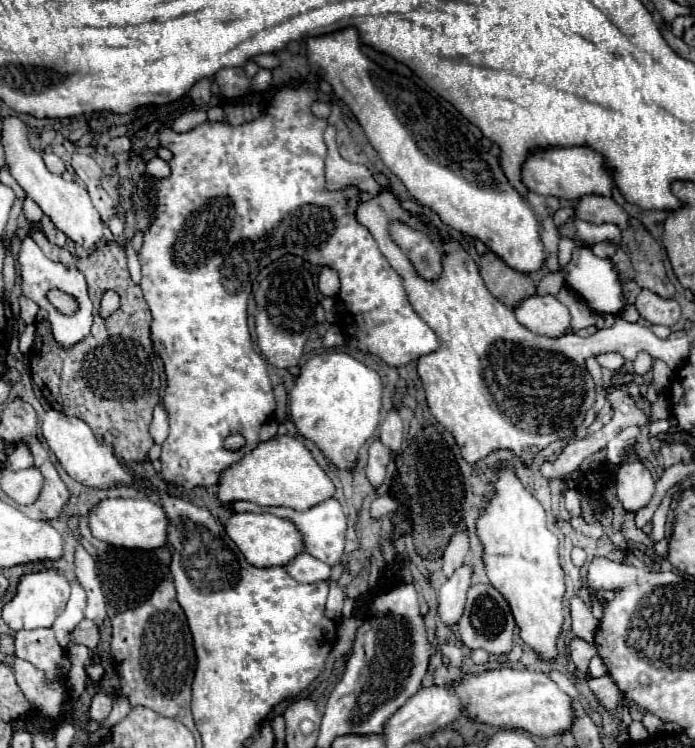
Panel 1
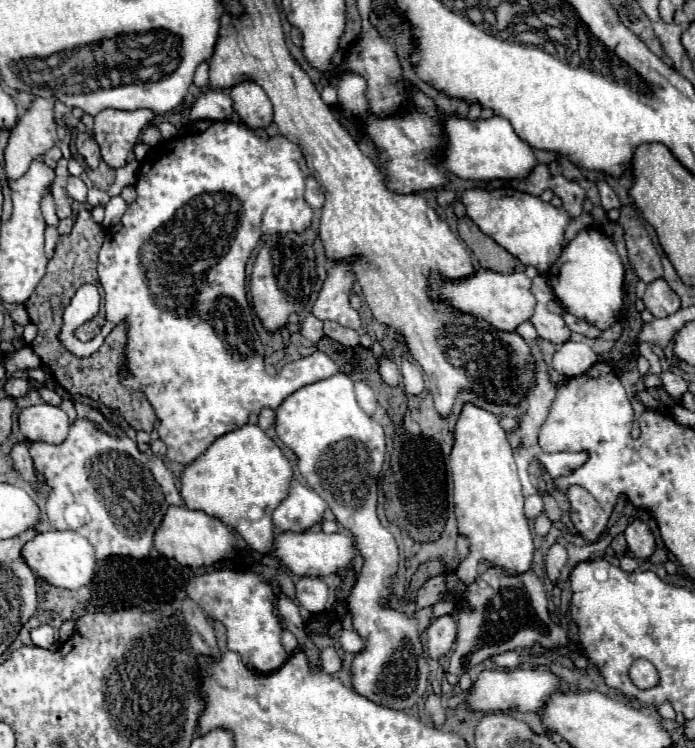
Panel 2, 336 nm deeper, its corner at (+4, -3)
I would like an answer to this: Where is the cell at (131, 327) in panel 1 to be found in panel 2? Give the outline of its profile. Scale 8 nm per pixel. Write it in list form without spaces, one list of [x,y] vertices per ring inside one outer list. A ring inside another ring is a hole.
[[[82,208],[76,216],[76,224],[74,224],[72,232],[68,236],[58,238],[56,254],[48,264],[46,276],[40,280],[40,284],[36,286],[36,290],[32,292],[32,296],[26,304],[30,320],[38,326],[38,338],[34,338],[30,348],[52,370],[52,374],[60,382],[60,386],[64,390],[68,390],[72,396],[86,396],[86,398],[90,398],[98,404],[104,404],[104,406],[108,406],[116,412],[122,410],[126,422],[134,430],[144,430],[144,432],[150,434],[152,428],[154,428],[154,422],[156,422],[156,414],[154,414],[152,406],[148,404],[144,394],[134,394],[120,384],[120,368],[124,366],[126,328],[118,326],[116,330],[112,330],[108,334],[108,338],[104,340],[104,344],[100,346],[100,350],[96,350],[92,356],[86,356],[86,358],[74,356],[58,340],[58,334],[60,334],[60,328],[62,328],[62,310],[58,308],[58,300],[60,298],[72,298],[74,292],[82,284],[92,284],[92,274],[96,274],[92,270],[96,270],[98,250],[100,250],[102,242],[104,242],[102,226],[92,220],[90,210]]]

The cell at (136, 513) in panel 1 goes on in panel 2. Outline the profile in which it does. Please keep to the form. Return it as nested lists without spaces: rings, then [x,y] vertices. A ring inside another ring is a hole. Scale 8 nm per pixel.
[[[172,506],[164,516],[164,524],[160,526],[160,532],[156,532],[154,546],[160,554],[178,560],[182,566],[190,566],[190,568],[212,566],[224,560],[228,552],[236,550],[236,532],[230,526],[226,526],[222,520],[208,516],[206,512],[188,510],[186,506]]]

